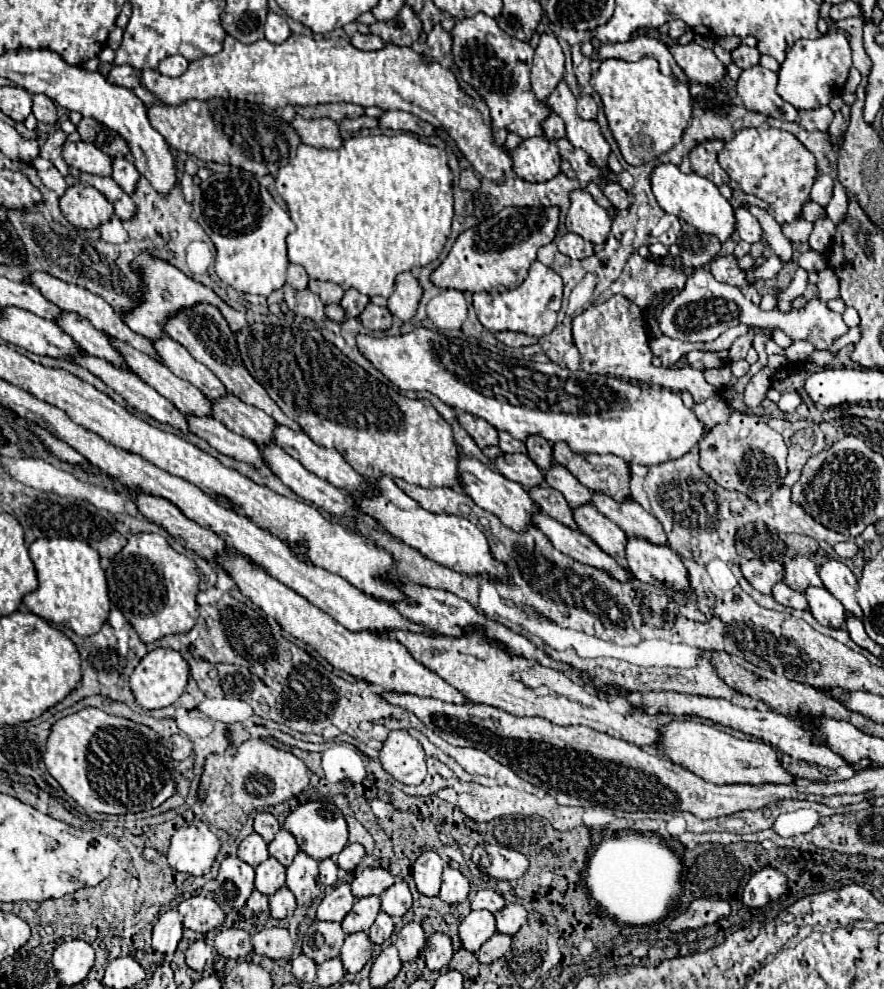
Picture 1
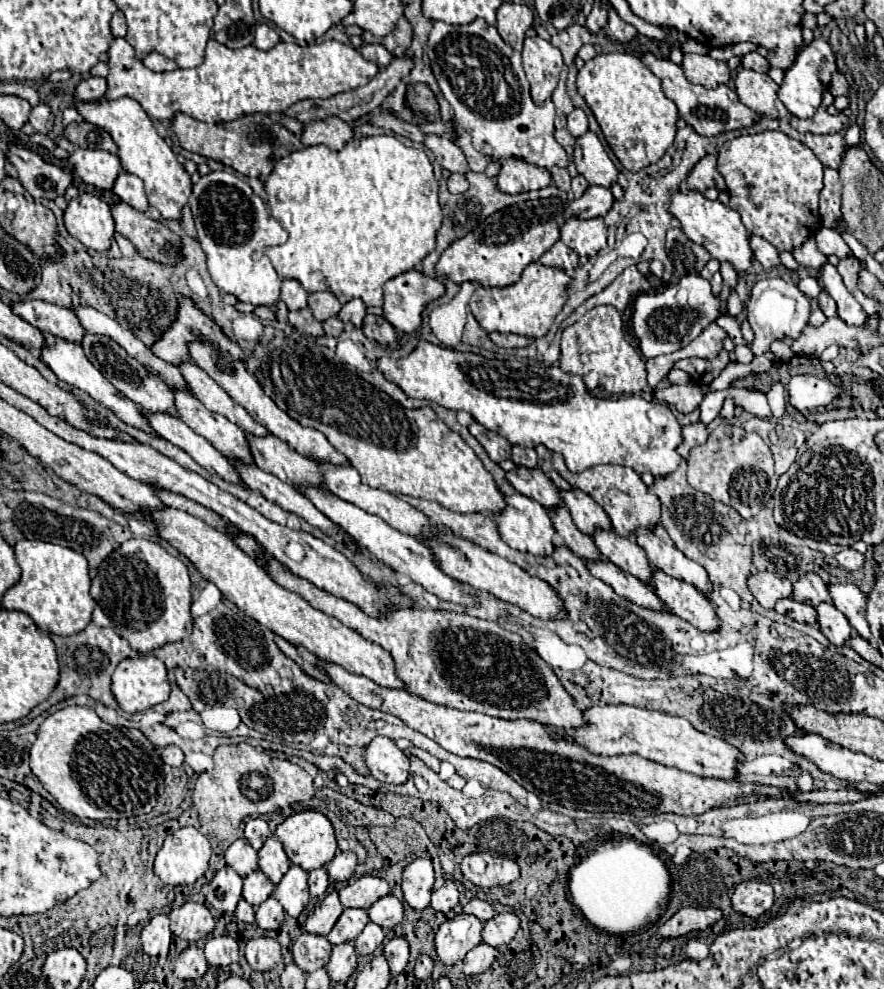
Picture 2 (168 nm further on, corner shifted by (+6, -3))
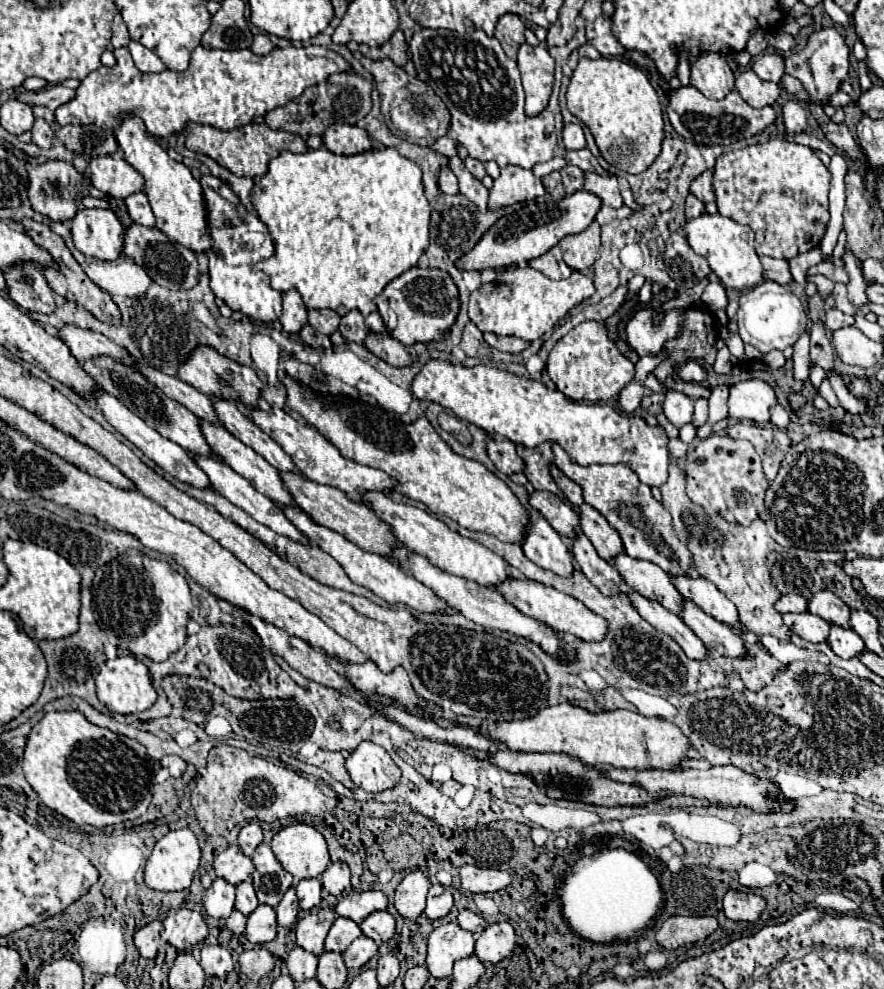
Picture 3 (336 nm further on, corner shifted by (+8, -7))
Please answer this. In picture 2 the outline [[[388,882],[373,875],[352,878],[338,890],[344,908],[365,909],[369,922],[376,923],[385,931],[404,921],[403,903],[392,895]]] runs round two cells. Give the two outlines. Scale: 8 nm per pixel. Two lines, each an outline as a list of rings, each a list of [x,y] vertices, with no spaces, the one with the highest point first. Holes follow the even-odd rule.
[[[373,875],[352,878],[344,887],[338,890],[341,905],[344,908],[365,909],[372,907],[373,903],[392,893],[388,882]]]
[[[385,895],[367,910],[369,922],[376,923],[385,931],[395,928],[404,921],[403,903],[395,895]]]

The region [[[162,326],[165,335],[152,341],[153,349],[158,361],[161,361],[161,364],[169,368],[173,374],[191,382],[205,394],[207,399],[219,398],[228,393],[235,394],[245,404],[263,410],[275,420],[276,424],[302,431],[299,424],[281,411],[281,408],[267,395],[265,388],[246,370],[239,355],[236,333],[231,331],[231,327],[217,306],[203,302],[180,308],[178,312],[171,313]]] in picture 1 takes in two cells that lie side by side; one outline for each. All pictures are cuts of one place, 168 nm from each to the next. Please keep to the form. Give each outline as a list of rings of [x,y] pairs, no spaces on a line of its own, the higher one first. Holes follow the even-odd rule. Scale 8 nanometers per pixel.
[[[203,302],[180,308],[178,312],[171,313],[171,316],[165,319],[162,326],[165,335],[184,346],[195,360],[205,364],[219,378],[223,386],[227,388],[228,393],[235,394],[245,404],[260,408],[265,414],[271,416],[276,424],[288,426],[288,428],[296,431],[302,431],[299,424],[295,423],[295,420],[288,418],[281,411],[281,408],[267,395],[265,388],[255,381],[249,371],[246,370],[241,360],[241,355],[239,355],[236,333],[231,331],[231,327],[217,306]]]
[[[164,335],[158,340],[153,340],[152,344],[158,361],[161,361],[163,366],[169,368],[179,378],[184,378],[199,388],[207,399],[228,394],[227,388],[219,378],[205,364],[195,360],[188,350],[173,338]]]

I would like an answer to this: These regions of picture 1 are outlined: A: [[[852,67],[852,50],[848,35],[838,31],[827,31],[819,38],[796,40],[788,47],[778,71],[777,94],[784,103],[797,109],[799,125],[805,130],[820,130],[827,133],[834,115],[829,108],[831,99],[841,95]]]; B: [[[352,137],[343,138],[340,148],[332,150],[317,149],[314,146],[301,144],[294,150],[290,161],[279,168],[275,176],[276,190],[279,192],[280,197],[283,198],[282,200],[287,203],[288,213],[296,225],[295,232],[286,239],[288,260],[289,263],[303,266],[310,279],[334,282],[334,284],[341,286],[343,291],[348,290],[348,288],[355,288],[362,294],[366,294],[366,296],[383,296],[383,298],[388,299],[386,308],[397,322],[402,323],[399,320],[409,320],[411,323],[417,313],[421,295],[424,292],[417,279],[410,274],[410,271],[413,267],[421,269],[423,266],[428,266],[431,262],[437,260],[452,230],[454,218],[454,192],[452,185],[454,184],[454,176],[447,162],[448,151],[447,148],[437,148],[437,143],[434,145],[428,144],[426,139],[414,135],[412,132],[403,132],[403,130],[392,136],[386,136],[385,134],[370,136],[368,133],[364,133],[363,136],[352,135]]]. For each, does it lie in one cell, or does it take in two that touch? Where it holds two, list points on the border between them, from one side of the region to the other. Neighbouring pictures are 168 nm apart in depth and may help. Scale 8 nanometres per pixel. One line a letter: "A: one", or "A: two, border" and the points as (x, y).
A: two, border (828, 105), (812, 108), (797, 110)
B: two, border (409, 272), (399, 273), (395, 277), (393, 290), (388, 299)

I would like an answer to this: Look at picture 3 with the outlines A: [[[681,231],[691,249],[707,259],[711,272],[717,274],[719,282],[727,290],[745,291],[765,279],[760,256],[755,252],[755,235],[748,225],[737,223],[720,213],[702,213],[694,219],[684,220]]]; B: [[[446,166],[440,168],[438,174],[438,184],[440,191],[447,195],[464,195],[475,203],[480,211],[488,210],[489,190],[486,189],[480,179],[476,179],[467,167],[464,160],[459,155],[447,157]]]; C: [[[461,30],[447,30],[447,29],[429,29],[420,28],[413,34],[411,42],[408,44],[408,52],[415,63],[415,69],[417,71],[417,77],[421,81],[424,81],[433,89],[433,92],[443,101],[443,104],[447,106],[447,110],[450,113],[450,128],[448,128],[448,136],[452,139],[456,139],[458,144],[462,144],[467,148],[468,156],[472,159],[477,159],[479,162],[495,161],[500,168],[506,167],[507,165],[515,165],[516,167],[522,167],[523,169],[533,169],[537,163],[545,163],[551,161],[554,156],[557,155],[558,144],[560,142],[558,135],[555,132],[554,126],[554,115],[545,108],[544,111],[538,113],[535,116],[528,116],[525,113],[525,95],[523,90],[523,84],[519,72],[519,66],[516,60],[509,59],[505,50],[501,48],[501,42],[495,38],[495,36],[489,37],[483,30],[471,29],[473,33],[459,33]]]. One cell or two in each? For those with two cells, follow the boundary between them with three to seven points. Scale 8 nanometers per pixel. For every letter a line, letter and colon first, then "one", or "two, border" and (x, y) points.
A: one
B: two, border (445, 166), (456, 177), (459, 193)
C: one

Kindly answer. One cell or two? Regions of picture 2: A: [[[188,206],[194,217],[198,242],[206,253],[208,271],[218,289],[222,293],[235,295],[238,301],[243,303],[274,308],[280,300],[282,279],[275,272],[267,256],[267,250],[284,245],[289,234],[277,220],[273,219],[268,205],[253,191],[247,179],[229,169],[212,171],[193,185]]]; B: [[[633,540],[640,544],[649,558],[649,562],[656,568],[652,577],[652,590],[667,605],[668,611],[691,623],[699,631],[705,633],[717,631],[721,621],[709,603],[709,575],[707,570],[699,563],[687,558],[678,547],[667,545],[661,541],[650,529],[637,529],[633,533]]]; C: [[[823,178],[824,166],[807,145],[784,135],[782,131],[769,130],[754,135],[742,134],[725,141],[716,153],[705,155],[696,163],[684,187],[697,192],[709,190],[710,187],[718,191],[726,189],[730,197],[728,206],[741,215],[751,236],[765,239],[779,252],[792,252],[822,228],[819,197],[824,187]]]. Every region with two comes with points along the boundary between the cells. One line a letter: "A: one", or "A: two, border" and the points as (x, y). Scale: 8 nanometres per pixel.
A: one
B: two, border (656, 570), (662, 570), (670, 576), (692, 584), (707, 597)
C: two, border (717, 152), (715, 167), (722, 176), (726, 188)

